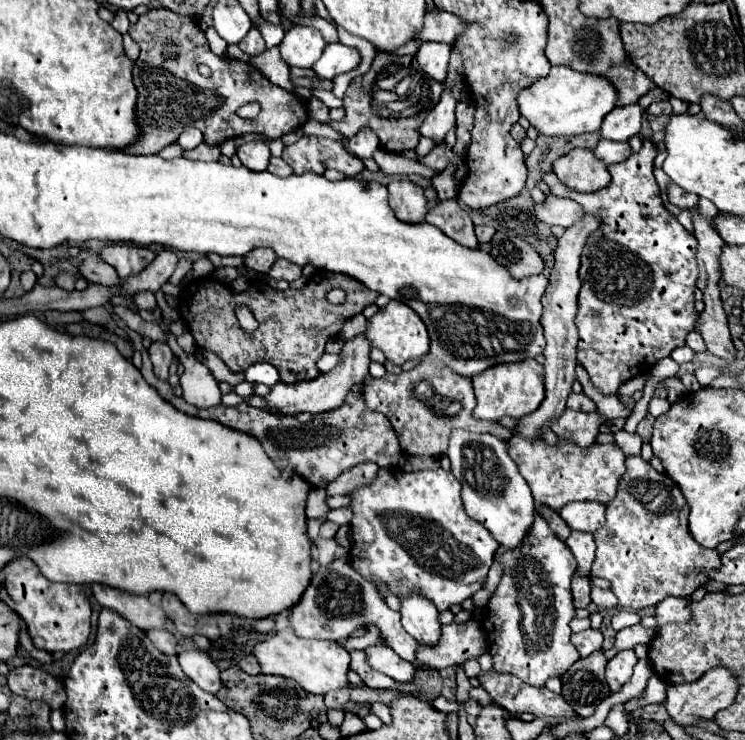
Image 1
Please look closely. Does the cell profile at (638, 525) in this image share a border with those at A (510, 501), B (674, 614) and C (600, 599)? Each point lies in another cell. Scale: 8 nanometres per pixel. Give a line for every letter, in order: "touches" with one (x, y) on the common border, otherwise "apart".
A: apart
B: touches (669, 595)
C: touches (616, 596)

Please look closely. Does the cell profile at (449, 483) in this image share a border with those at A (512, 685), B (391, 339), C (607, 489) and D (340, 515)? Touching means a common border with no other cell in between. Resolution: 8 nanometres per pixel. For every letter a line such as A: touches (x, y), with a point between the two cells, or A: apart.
A: apart
B: apart
C: apart
D: touches (352, 515)

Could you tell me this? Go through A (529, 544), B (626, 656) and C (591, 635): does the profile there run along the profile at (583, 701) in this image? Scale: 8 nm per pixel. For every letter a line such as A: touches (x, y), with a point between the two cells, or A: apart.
A: touches (570, 666)
B: touches (605, 678)
C: touches (591, 653)

